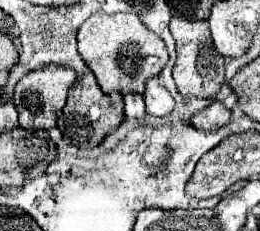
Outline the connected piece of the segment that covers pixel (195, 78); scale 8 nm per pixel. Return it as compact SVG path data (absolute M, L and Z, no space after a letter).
M173 17L169 29L177 41L177 61L173 67L173 79L181 95L197 95L197 97L215 97L215 93L225 83L223 57L215 51L211 41L211 31L207 21L191 21L185 17Z

